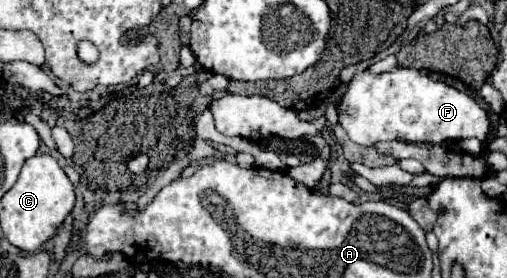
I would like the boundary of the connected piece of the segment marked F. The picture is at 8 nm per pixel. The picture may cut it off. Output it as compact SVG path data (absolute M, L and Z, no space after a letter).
M398 68L394 72L384 72L384 74L372 74L368 70L358 72L348 84L348 90L338 104L338 116L340 116L340 126L348 132L350 140L362 146L372 146L380 140L404 140L416 144L442 144L446 140L464 140L464 138L484 140L490 130L488 114L468 94L444 82L434 82L432 78L428 78L424 70L420 72L416 68Z

